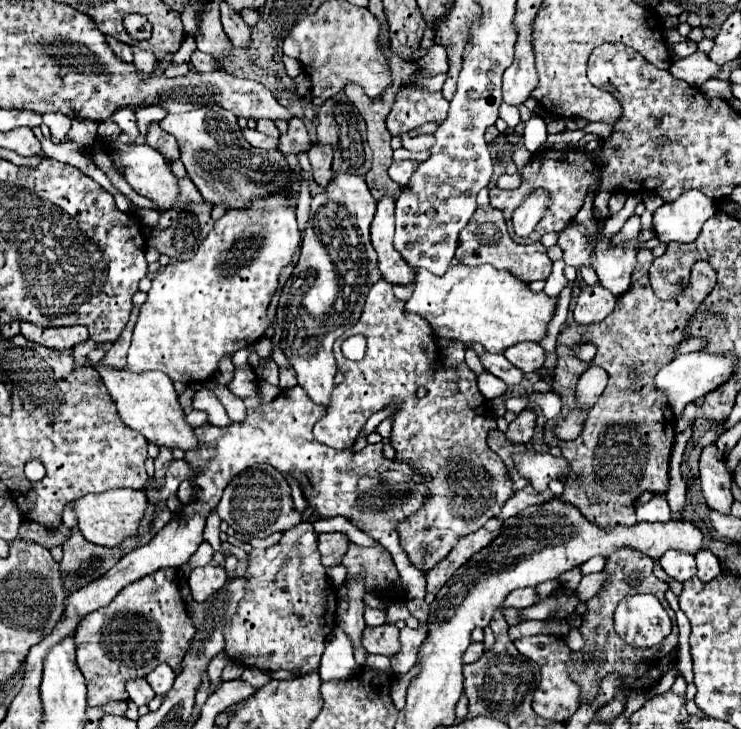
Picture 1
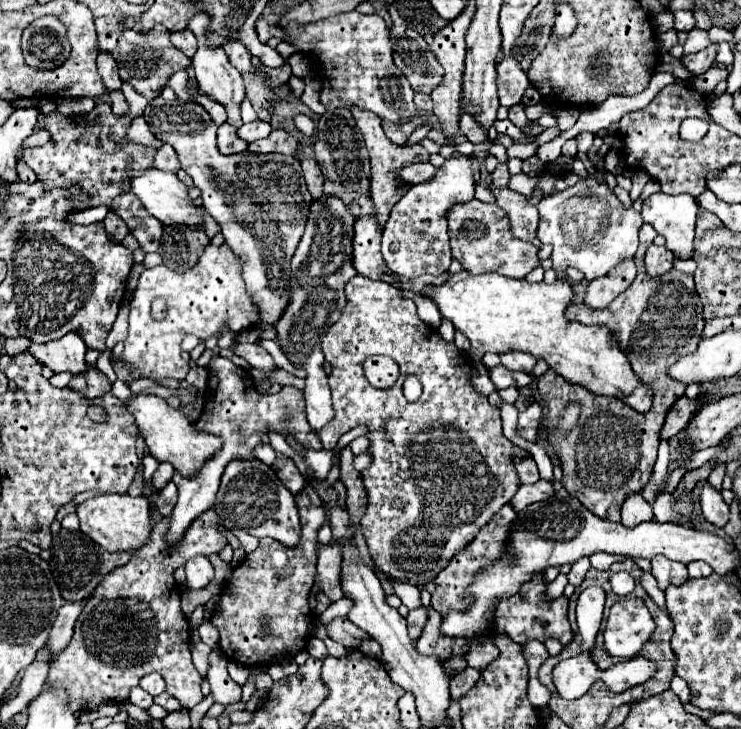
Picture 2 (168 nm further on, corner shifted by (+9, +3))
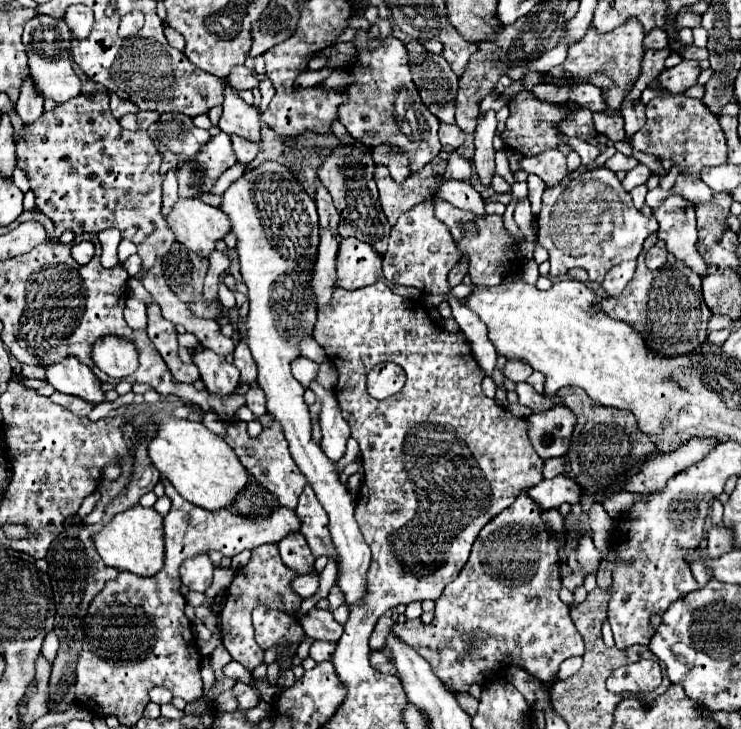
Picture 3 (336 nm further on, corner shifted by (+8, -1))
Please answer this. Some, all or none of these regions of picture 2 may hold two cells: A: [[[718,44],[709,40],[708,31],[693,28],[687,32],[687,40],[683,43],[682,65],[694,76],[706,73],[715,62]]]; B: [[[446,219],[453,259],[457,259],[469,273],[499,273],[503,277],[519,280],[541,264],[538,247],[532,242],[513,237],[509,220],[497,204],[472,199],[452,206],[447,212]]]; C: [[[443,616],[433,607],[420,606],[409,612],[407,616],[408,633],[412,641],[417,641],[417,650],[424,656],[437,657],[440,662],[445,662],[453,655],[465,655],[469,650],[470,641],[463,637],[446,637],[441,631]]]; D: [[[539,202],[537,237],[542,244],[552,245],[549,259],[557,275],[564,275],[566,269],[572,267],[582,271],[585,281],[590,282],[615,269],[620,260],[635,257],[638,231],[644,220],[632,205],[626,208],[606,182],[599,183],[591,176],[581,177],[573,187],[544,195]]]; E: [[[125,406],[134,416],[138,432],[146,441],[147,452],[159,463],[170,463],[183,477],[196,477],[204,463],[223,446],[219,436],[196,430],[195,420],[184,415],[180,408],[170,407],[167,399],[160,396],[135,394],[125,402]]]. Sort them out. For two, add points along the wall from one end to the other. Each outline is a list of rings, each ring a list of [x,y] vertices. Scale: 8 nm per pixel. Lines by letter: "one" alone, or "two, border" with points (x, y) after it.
A: two, border (711, 43), (701, 50), (683, 55)
B: one
C: two, border (425, 607), (426, 622), (423, 625), (418, 640)
D: one
E: one

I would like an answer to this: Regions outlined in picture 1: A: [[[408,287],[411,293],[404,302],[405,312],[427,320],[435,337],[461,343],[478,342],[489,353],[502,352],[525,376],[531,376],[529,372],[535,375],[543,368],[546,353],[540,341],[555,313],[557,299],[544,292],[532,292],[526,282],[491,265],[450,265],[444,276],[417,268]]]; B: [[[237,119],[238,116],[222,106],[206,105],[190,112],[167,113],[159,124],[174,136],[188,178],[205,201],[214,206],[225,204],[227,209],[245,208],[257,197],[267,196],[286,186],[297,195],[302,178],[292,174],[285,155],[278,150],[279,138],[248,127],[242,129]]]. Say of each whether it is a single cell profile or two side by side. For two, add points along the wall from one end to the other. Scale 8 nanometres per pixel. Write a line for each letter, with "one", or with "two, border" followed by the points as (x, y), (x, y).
A: two, border (539, 342), (536, 340), (519, 341), (509, 345), (502, 353)
B: two, border (242, 129), (241, 132), (244, 137), (255, 147), (277, 149)

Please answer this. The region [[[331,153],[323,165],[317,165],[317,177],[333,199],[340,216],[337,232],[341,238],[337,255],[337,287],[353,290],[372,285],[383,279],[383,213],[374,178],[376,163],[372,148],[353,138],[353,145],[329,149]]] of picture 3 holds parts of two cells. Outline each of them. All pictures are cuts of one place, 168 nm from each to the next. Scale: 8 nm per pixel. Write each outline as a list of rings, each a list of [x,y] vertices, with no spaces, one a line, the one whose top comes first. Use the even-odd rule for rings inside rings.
[[[353,138],[353,145],[340,145],[329,149],[331,153],[323,165],[317,165],[317,177],[333,199],[340,216],[337,232],[340,238],[356,237],[383,253],[383,213],[379,202],[377,184],[374,178],[376,163],[372,148]]]
[[[356,237],[342,238],[337,255],[337,287],[353,290],[383,279],[382,257]]]

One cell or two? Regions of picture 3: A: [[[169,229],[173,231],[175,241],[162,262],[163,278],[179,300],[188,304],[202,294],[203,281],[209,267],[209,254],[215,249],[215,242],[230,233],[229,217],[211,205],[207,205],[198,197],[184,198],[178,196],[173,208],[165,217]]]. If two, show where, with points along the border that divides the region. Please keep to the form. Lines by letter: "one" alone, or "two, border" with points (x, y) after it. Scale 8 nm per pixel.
A: two, border (175, 240), (191, 250), (206, 258)

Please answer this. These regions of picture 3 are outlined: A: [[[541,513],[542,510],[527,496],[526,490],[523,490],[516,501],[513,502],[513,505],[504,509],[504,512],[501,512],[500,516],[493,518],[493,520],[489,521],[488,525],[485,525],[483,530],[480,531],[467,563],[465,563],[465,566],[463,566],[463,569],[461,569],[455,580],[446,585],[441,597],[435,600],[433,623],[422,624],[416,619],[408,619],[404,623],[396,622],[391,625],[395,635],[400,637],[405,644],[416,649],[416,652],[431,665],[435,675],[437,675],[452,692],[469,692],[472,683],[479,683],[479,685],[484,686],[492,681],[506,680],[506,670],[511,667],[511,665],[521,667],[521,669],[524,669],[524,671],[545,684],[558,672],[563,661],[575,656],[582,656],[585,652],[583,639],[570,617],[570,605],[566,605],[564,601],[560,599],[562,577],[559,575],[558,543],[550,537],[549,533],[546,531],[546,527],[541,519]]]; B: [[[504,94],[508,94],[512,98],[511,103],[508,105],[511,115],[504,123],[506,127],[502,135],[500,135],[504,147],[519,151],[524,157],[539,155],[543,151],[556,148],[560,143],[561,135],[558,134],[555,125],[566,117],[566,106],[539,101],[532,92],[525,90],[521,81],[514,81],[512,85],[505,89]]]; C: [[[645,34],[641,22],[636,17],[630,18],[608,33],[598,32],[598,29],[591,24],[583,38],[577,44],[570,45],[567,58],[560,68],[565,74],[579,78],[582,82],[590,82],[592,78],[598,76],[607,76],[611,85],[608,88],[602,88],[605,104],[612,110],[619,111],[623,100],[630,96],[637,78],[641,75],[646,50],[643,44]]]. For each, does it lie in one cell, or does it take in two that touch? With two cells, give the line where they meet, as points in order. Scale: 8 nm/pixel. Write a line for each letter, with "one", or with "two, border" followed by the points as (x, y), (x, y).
A: one
B: one
C: one

